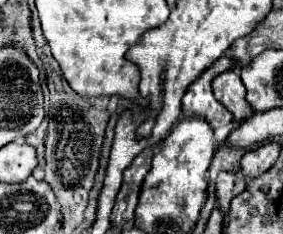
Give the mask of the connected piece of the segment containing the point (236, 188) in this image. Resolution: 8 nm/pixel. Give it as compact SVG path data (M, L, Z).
M220 173L218 175L218 181L216 181L216 207L224 215L228 215L230 201L236 195L240 195L244 191L244 187L246 187L246 181L244 181L244 177L240 173L234 173L234 175Z

